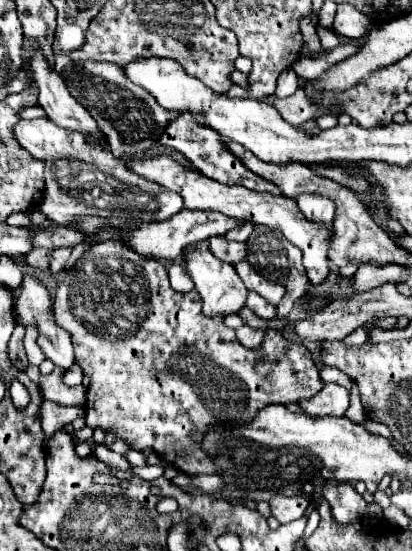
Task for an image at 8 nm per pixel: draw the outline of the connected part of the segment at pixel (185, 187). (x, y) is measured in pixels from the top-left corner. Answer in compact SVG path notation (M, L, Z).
M152 157L152 159L122 159L126 163L126 167L138 175L142 175L148 181L154 181L166 189L172 189L176 193L180 193L180 197L184 199L184 207L186 209L194 209L194 211L218 211L224 213L226 217L236 217L236 219L252 219L254 223L260 225L268 225L276 231L280 231L284 237L288 237L288 241L292 245L296 245L302 251L302 263L308 275L308 281L312 287L322 285L330 273L330 265L328 265L328 249L334 237L334 229L332 225L320 225L314 221L308 221L294 199L288 197L268 197L268 193L256 193L250 189L244 189L240 185L224 185L218 183L214 179L208 179L200 173L196 173L194 169L188 169L180 163L176 163L172 157Z

